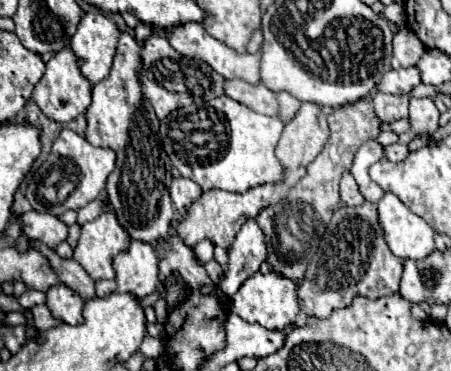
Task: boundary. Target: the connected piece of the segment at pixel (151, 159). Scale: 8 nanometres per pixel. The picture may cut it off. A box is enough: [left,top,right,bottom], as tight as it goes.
[84,32,176,244]

